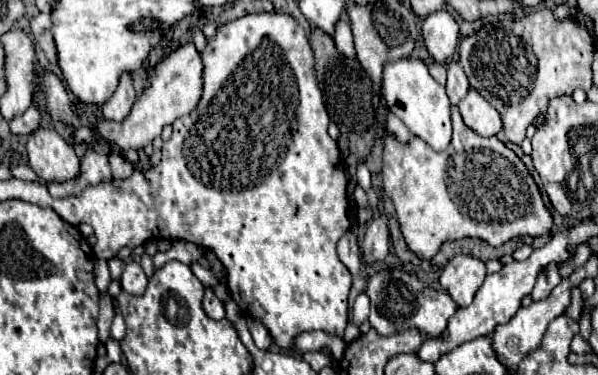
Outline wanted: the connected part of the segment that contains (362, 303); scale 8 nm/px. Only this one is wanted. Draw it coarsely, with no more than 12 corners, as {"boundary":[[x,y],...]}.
{"boundary":[[361,295],[353,303],[351,323],[367,321],[369,299]]}

